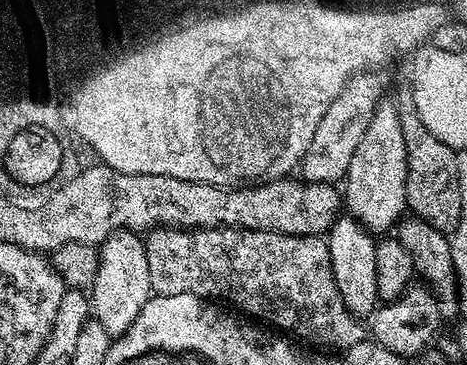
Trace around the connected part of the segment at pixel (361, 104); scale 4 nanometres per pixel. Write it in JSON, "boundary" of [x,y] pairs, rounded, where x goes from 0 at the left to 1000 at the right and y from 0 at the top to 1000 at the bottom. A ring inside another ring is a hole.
{"boundary":[[[792,192],[767,195],[743,216],[730,252],[707,279],[694,318],[687,323],[662,405],[649,422],[640,471],[651,496],[719,501],[741,485],[747,441],[756,416],[782,367],[782,351],[797,326],[797,312],[818,277],[816,260],[833,230],[831,195]]]}

